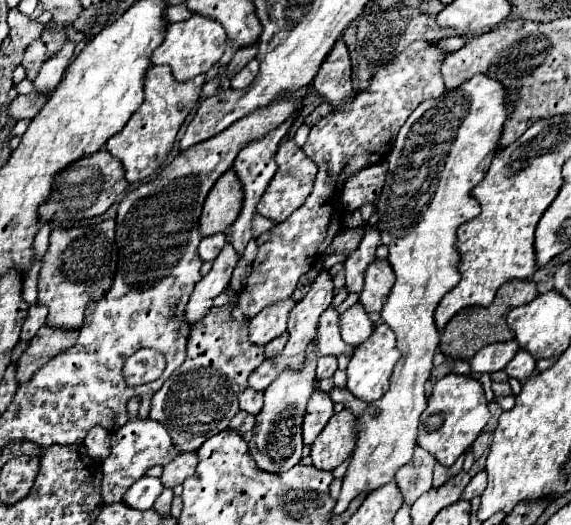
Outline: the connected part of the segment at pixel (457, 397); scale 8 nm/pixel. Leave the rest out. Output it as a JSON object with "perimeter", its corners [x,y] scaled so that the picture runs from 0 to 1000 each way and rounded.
{"perimeter":[[[786,710],[762,730],[748,779],[737,787],[730,848],[751,859],[772,886],[793,886],[800,870],[818,859],[821,848],[835,836],[856,794],[860,787],[853,779],[853,760],[842,726],[825,714]]]}

